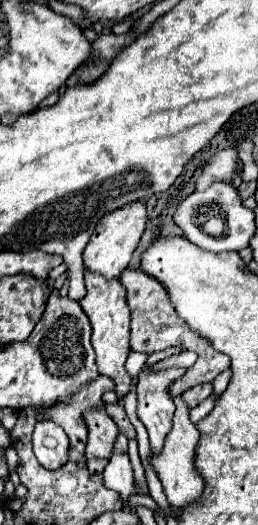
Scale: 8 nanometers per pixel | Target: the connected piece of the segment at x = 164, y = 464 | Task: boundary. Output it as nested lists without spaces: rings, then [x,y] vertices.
[[[182,394],[174,396],[172,398],[174,404],[176,404],[176,412],[174,412],[174,426],[170,430],[170,434],[166,436],[166,442],[162,446],[162,452],[150,452],[150,464],[152,464],[152,470],[158,474],[162,486],[164,486],[164,494],[168,498],[168,502],[176,508],[184,508],[186,504],[194,502],[202,490],[204,490],[204,484],[202,484],[202,478],[198,476],[198,472],[194,470],[194,450],[196,450],[196,444],[198,444],[198,430],[196,426],[190,422],[190,406],[182,400]]]

